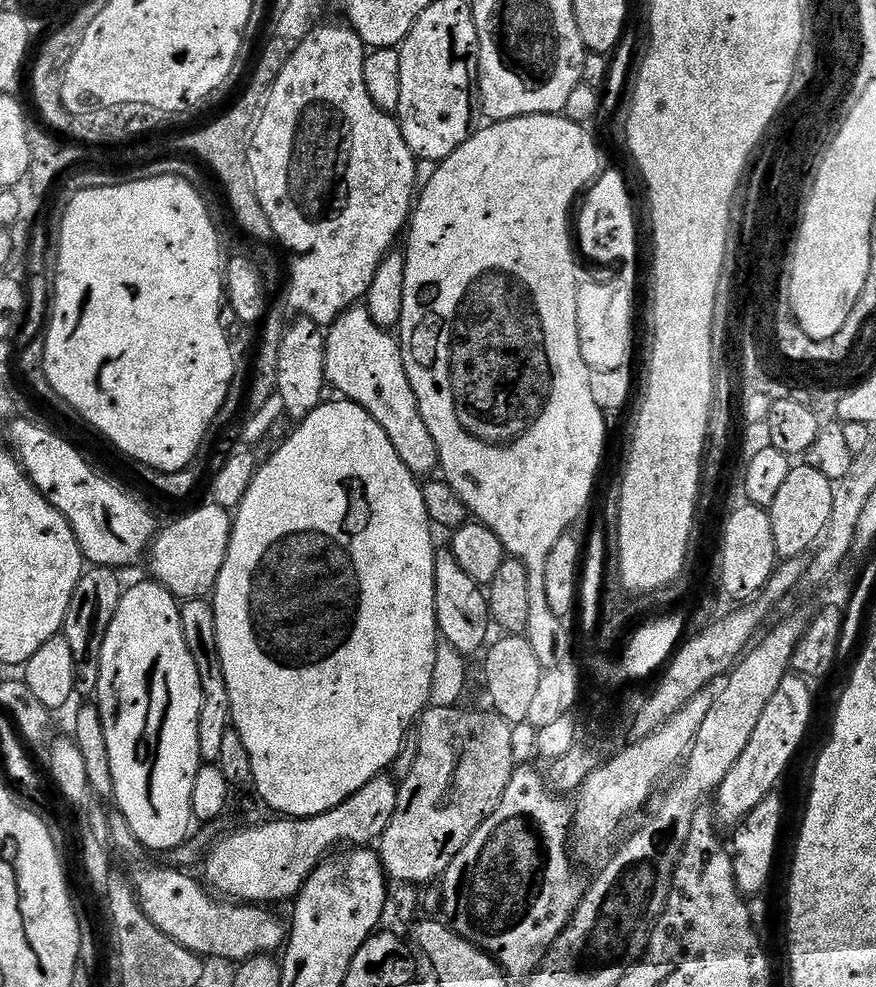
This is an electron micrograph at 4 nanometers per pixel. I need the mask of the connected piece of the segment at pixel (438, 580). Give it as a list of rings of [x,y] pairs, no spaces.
[[[450,550],[437,551],[434,566],[434,598],[436,626],[443,643],[449,644],[454,651],[461,654],[476,652],[489,643],[490,613],[485,589],[476,584],[474,578],[470,578],[470,574],[462,570],[462,566],[458,566],[458,560]]]

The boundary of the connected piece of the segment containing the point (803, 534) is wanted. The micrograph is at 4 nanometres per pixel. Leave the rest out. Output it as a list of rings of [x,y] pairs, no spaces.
[[[807,462],[801,463],[801,468],[800,465],[793,466],[790,474],[786,474],[786,482],[782,482],[774,502],[768,508],[777,557],[780,560],[792,560],[796,556],[811,553],[821,537],[827,533],[833,510],[834,481],[826,478],[822,470],[814,470]]]

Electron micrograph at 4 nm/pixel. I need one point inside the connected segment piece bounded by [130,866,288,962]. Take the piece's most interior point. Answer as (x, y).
(179, 907)

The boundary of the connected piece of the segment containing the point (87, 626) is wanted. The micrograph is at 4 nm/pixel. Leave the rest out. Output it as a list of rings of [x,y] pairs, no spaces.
[[[92,566],[85,571],[84,577],[74,590],[74,598],[70,598],[70,606],[66,610],[62,635],[70,642],[70,650],[74,650],[76,663],[76,692],[91,693],[94,681],[100,673],[100,651],[106,630],[110,630],[110,622],[114,622],[114,614],[118,610],[118,602],[122,595],[122,583],[111,568]]]

